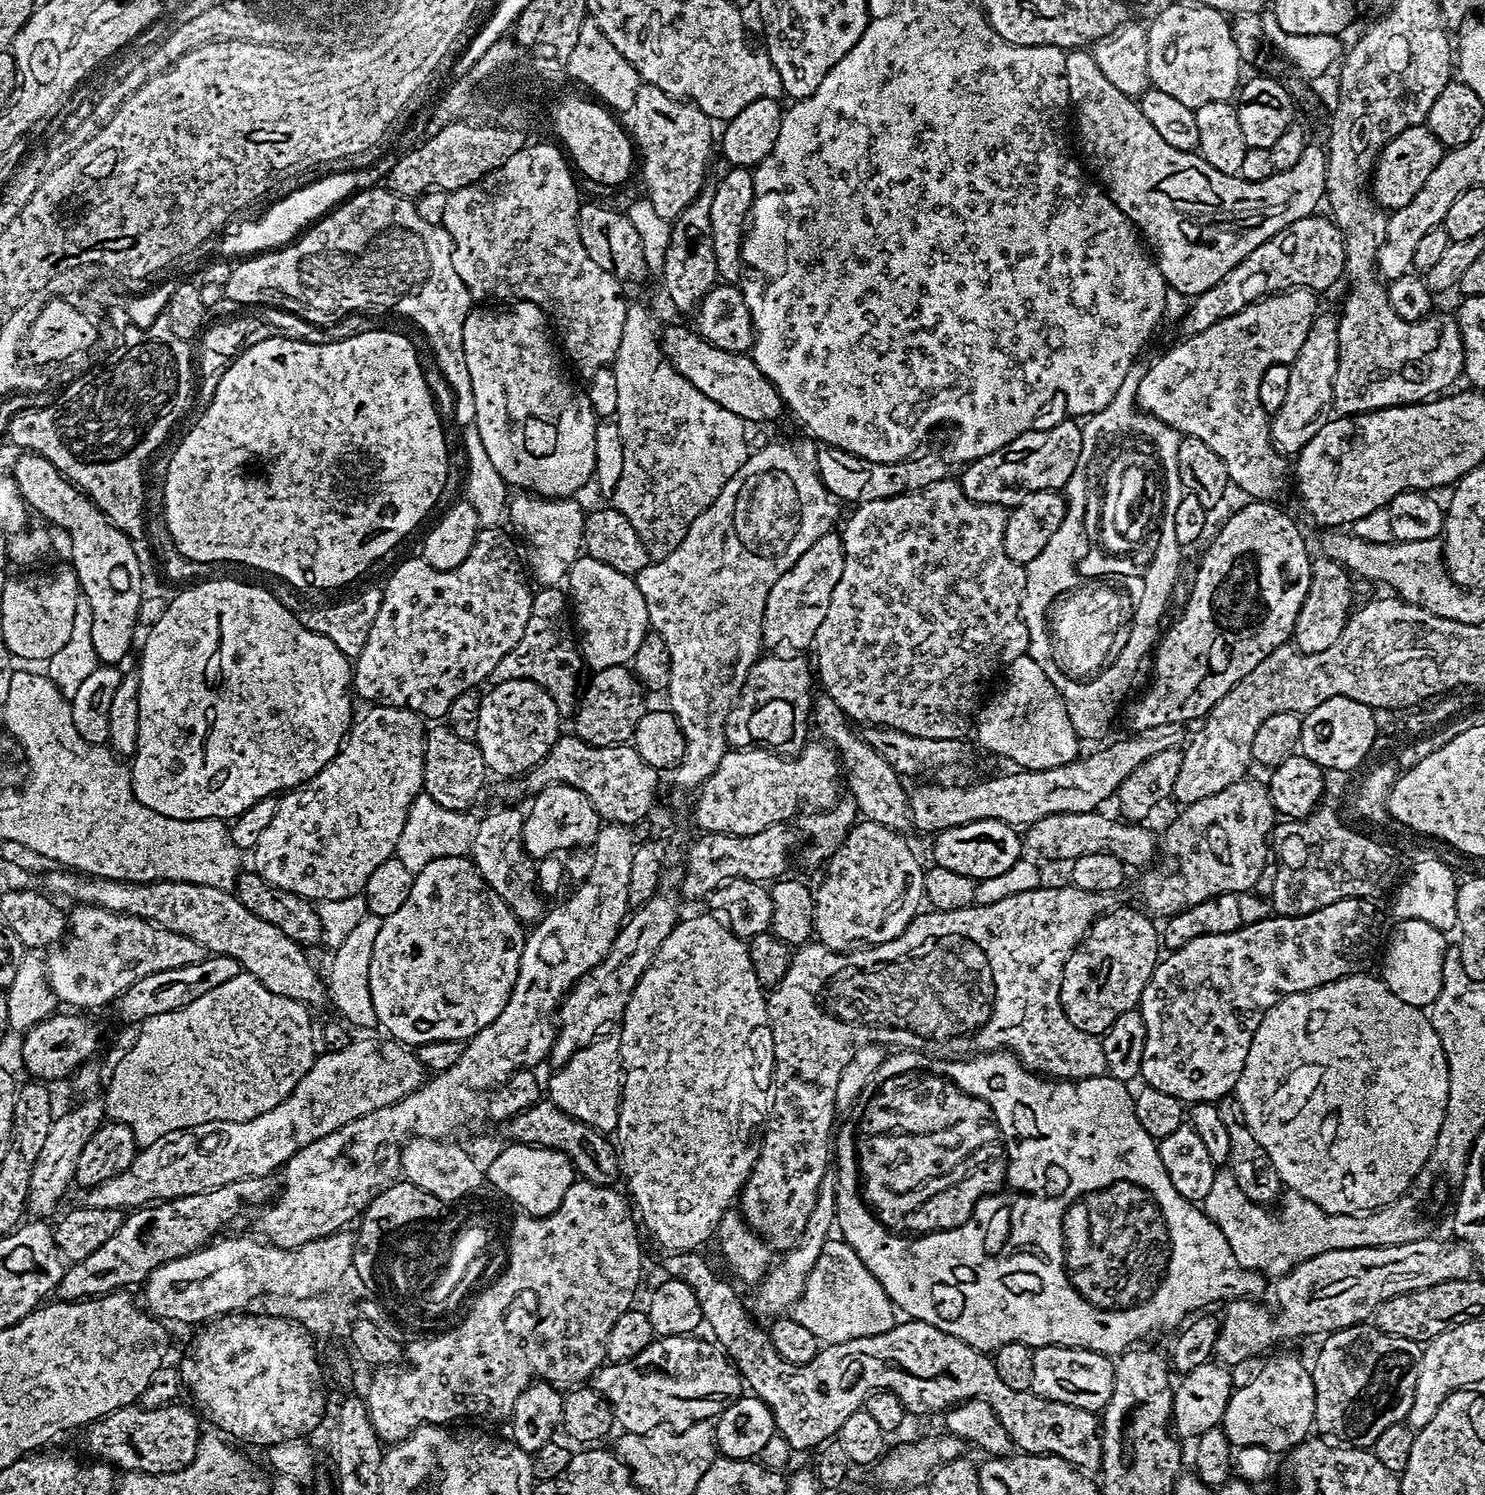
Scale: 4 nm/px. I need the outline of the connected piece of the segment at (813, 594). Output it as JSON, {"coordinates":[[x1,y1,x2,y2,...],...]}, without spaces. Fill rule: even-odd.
{"coordinates":[[839,531,827,532,778,582,770,589,770,598,766,598,766,614,762,618,763,647,778,656,791,656,803,653,803,648,813,647,818,626,822,626,822,618,826,618,826,609,830,607,830,594,834,594,834,586,838,586,838,578,842,578,842,562,844,561,844,542]]}

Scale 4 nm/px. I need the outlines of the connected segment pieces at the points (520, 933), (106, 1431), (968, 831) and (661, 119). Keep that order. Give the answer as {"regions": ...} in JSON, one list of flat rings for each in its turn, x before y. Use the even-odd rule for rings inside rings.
{"regions":[[[447,856,415,873,412,889,394,914,383,917,370,957,370,996,381,1029,405,1046,458,1040,467,1042,478,1030,490,1026,514,990,518,962,522,962,525,925,490,890,468,856]],[[184,1402,167,1404,161,1408,141,1408,139,1403,106,1414,83,1429,84,1444,97,1461,112,1465,125,1473,145,1472,162,1476,166,1472,180,1472,195,1459,202,1435,200,1420]],[[997,820,970,822,962,826,948,828,945,832,935,833,936,845,932,848,935,867,955,870,957,874,966,874,974,881,986,878,998,878,998,874,1006,874,1010,866,1014,866,1022,858,1022,836,1013,825]],[[641,83,630,111,630,136,638,149,638,168,644,171,646,199,659,217,676,220,706,186,708,159,714,152,714,121,698,106,687,100,676,100,658,90,658,86]]]}

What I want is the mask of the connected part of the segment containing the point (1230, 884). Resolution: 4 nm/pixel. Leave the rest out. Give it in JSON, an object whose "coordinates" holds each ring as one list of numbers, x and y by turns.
{"coordinates":[[1252,779,1234,782,1226,786,1226,790,1218,790,1218,794,1202,798,1202,802,1183,805,1179,809,1180,817,1165,830,1164,836,1162,832,1163,855,1165,852,1168,856,1177,856,1180,869,1169,876,1164,872,1143,873,1144,881,1140,884,1140,892,1144,895,1143,907,1153,917,1167,918,1214,895,1251,893,1255,889,1258,874,1262,874,1262,870,1270,864,1270,837,1278,823,1278,813,1272,804,1267,783,1260,781,1259,784]]}

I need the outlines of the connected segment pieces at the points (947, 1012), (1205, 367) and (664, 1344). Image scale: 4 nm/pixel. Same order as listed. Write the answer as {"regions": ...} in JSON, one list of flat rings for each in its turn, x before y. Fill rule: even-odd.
{"regions":[[[1041,886,1034,890,1022,890,1022,894,1010,894,1010,898,1002,898,1002,902,975,903,970,908,949,912,921,911,910,922,910,926,906,926,906,930,902,930,902,934,898,934,898,938,881,944,860,946,851,952,835,952,819,942,799,945,792,953,790,970,786,970,786,978,782,978,782,982,778,982,776,987,767,993,768,1014,771,1020,770,1040,771,1043,772,1040,776,1043,776,1048,771,1049,774,1061,771,1078,774,1087,770,1092,772,1117,768,1120,768,1133,765,1134,760,1148,758,1147,756,1164,738,1197,738,1211,743,1216,745,1224,768,1245,769,1249,787,1250,799,1242,800,1235,806,1230,810,1210,814,1210,814,1202,818,1198,818,1186,826,1175,827,1168,824,1167,828,1164,828,1135,832,1132,832,1115,837,1115,838,1112,836,1107,838,1078,842,1074,846,1062,850,1062,852,1055,862,1046,867,1044,891,1046,893,1044,891,1047,896,1050,912,1050,916,1048,914,1047,916,1040,925,1040,926,1043,932,1044,935,1040,952,1040,955,1036,961,1036,965,1046,972,1051,972,1054,1007,1050,1028,1071,1043,1074,1048,1078,1073,1081,1105,1075,1108,1067,1106,1066,1106,1054,1102,1054,1101,1037,1091,1036,1078,1030,1078,1026,1074,1026,1074,1022,1070,1022,1070,1018,1066,1018,1060,1001,1060,983,1062,982,1062,970,1066,966,1066,958,1070,958,1070,954,1078,947,1080,939,1087,934,1093,922,1113,907,1114,901,1112,900,1111,895,1102,892,1087,892,1071,886,1065,886,1065,888]],[[1292,288,1246,306,1246,310,1234,314,1234,318,1214,322,1210,330,1181,339,1181,344,1174,345,1152,365,1149,363,1136,391,1137,405,1147,415,1157,416,1181,436,1202,438,1202,442,1206,442,1206,446,1210,446,1210,450,1214,450,1214,454,1226,462,1229,481,1235,487,1237,484,1248,498,1272,502,1277,499,1275,496,1284,492,1280,471,1284,468,1285,457,1272,442,1270,414,1262,402,1258,402,1258,385,1262,383,1262,374,1266,374,1270,366,1291,365,1298,350,1302,350,1302,342,1306,342,1312,319,1318,315,1316,300,1317,293,1309,288]],[[662,1336,650,1343,640,1354,634,1355,628,1361,605,1363,595,1376,591,1377,591,1387,603,1394,606,1402,612,1407,612,1418,617,1425,621,1424,624,1432,646,1434,657,1430,679,1430,694,1426,699,1420,711,1421,728,1407,732,1394,724,1386,714,1386,714,1394,702,1396,672,1396,662,1390,656,1374,646,1374,640,1378,640,1362,658,1362,658,1366,670,1366,674,1362,682,1362,680,1354,690,1354,694,1351,693,1337]]]}

